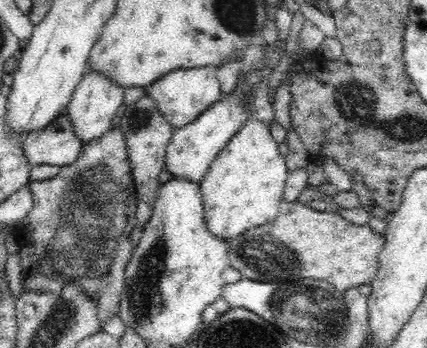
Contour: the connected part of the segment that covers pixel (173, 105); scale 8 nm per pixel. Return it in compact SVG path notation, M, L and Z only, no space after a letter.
M217 66L182 68L169 71L166 75L159 77L146 87L146 90L172 127L181 128L195 120L204 109L222 95L220 84L219 67Z

